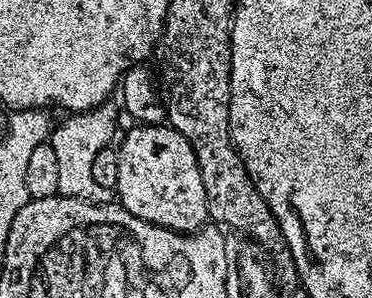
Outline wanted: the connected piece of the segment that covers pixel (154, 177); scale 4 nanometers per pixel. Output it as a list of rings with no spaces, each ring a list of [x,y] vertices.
[[[166,122],[131,126],[117,151],[121,170],[114,191],[118,203],[129,214],[174,232],[197,232],[208,223],[205,186],[201,182],[197,154],[177,129]]]

